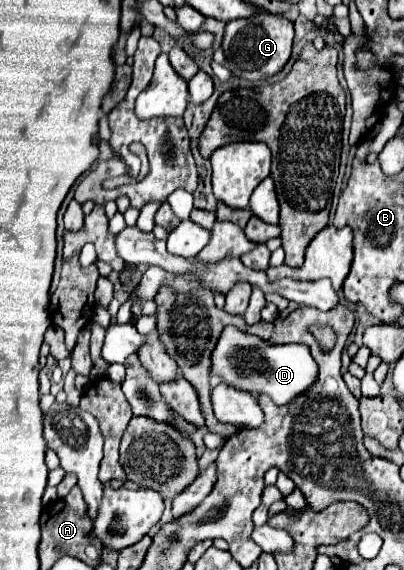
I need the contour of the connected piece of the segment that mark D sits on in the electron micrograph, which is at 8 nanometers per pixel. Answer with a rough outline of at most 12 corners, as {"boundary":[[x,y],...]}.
{"boundary":[[228,325],[210,373],[286,405],[316,383],[302,343]]}

